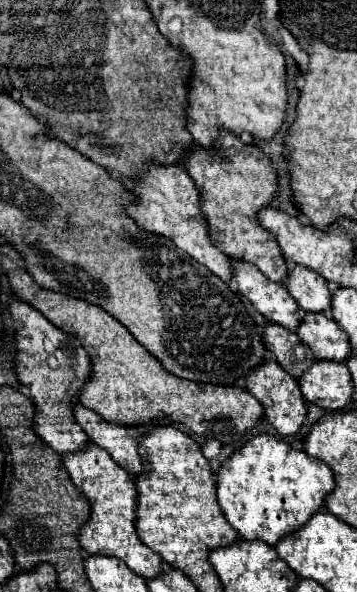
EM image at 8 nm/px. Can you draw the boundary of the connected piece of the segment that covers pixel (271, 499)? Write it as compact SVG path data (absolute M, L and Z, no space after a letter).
M257 435L239 451L233 453L231 459L223 463L223 469L217 473L217 499L227 517L227 521L239 531L243 539L259 539L267 545L275 547L277 541L301 529L315 513L325 509L325 497L335 489L333 471L319 459L309 457L305 451L293 449L289 443L273 437L273 435Z

